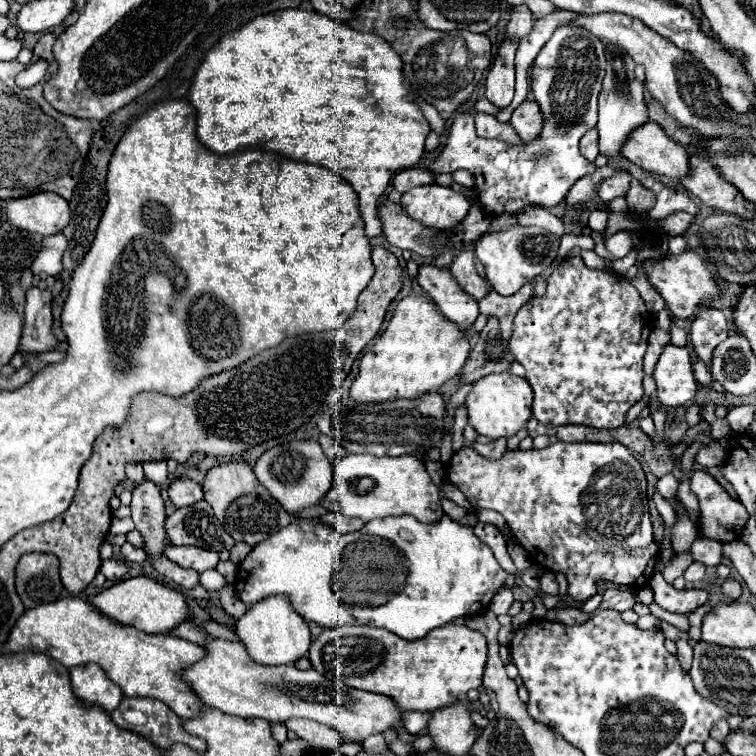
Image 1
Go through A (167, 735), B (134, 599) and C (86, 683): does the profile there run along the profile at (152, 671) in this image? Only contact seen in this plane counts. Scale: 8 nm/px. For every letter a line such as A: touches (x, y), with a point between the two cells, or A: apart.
A: touches (156, 699)
B: touches (122, 624)
C: touches (103, 672)

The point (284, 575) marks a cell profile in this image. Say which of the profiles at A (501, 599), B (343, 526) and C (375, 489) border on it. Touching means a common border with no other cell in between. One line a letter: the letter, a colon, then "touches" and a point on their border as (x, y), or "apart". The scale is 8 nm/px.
A: touches (496, 592)
B: touches (340, 532)
C: touches (407, 514)

